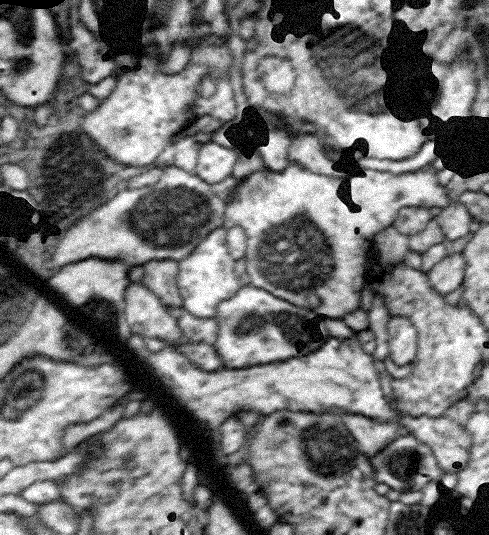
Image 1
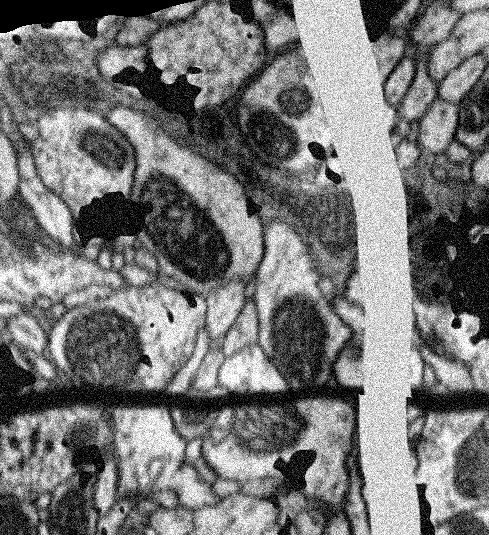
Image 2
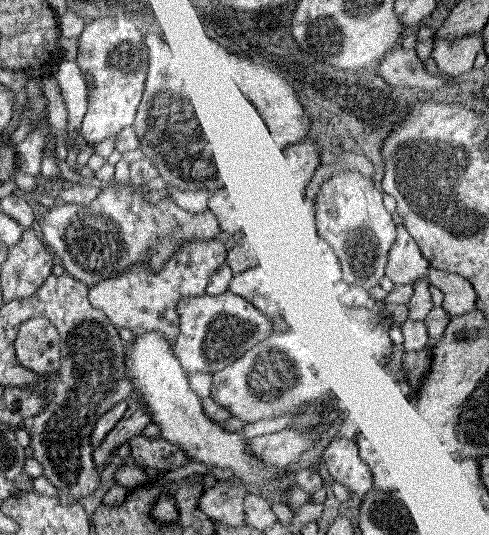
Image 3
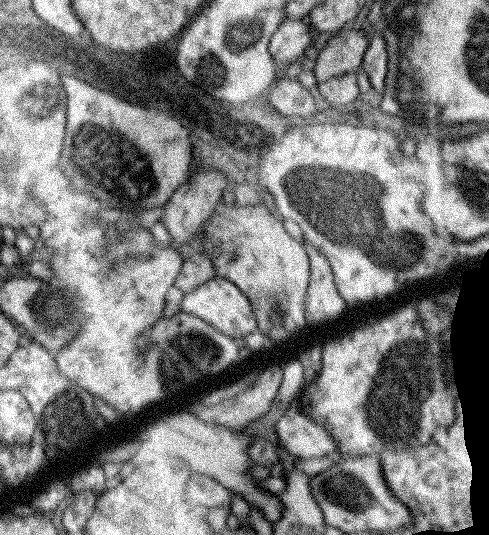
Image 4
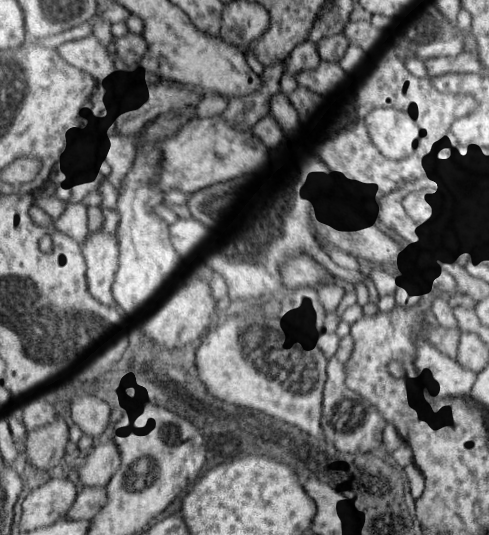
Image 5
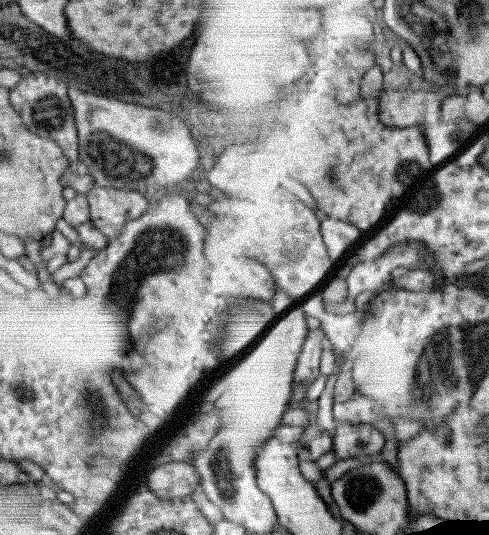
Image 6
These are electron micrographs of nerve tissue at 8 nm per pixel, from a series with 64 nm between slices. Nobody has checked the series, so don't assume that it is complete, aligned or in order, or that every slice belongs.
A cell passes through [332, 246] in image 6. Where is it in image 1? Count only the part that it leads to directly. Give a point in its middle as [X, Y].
[215, 163]

